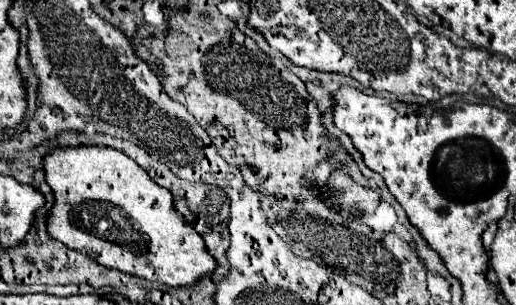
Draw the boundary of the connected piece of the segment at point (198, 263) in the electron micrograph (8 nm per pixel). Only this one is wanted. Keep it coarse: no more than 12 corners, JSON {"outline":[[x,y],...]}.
{"outline":[[56,148],[48,232],[106,268],[196,286],[216,258],[126,154]]}

